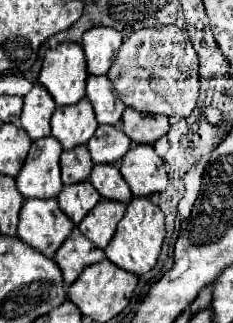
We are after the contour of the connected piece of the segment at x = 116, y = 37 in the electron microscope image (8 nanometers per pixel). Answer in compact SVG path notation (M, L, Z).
M96 26L88 30L82 38L82 48L86 54L86 64L90 74L106 74L122 46L122 34L114 28Z

